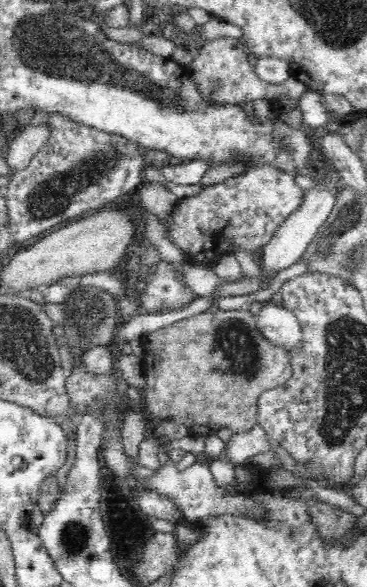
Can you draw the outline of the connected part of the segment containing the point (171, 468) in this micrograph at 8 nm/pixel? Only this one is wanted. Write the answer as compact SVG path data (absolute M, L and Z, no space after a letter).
M170 460L168 465L160 469L154 477L149 480L144 479L144 483L148 490L165 494L175 504L178 504L187 522L208 518L208 516L222 516L222 514L240 516L240 514L248 514L248 512L260 520L264 518L264 513L260 513L260 509L252 503L252 499L242 495L232 495L230 491L218 487L209 466L201 461L197 461L190 468L186 468L184 472L178 472L175 463Z

